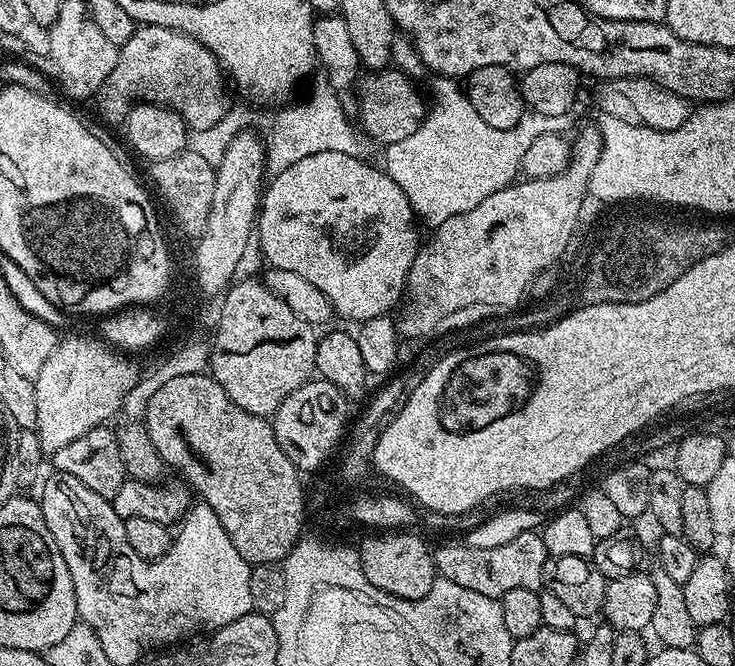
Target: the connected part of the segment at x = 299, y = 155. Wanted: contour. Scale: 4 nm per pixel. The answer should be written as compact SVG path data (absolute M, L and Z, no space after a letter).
M327 75L320 77L312 84L308 97L293 108L284 108L272 120L268 133L262 136L264 163L269 177L282 174L282 170L290 170L294 162L302 162L302 158L310 158L310 154L341 151L340 119L345 119L346 113L340 107L340 99L330 85Z

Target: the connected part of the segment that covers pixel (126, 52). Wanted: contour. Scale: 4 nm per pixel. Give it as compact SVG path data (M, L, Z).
M140 24L136 33L130 38L130 42L119 45L119 50L118 62L114 62L114 70L110 70L110 78L106 78L98 93L100 112L110 123L119 125L127 120L132 105L141 102L162 104L174 110L192 132L207 130L209 126L222 122L230 107L226 73L221 68L216 55L206 46L202 46L202 42L190 38L185 32L177 32L175 28L157 24Z

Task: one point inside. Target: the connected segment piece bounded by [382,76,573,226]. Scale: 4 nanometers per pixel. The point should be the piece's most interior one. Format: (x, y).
(453, 160)

